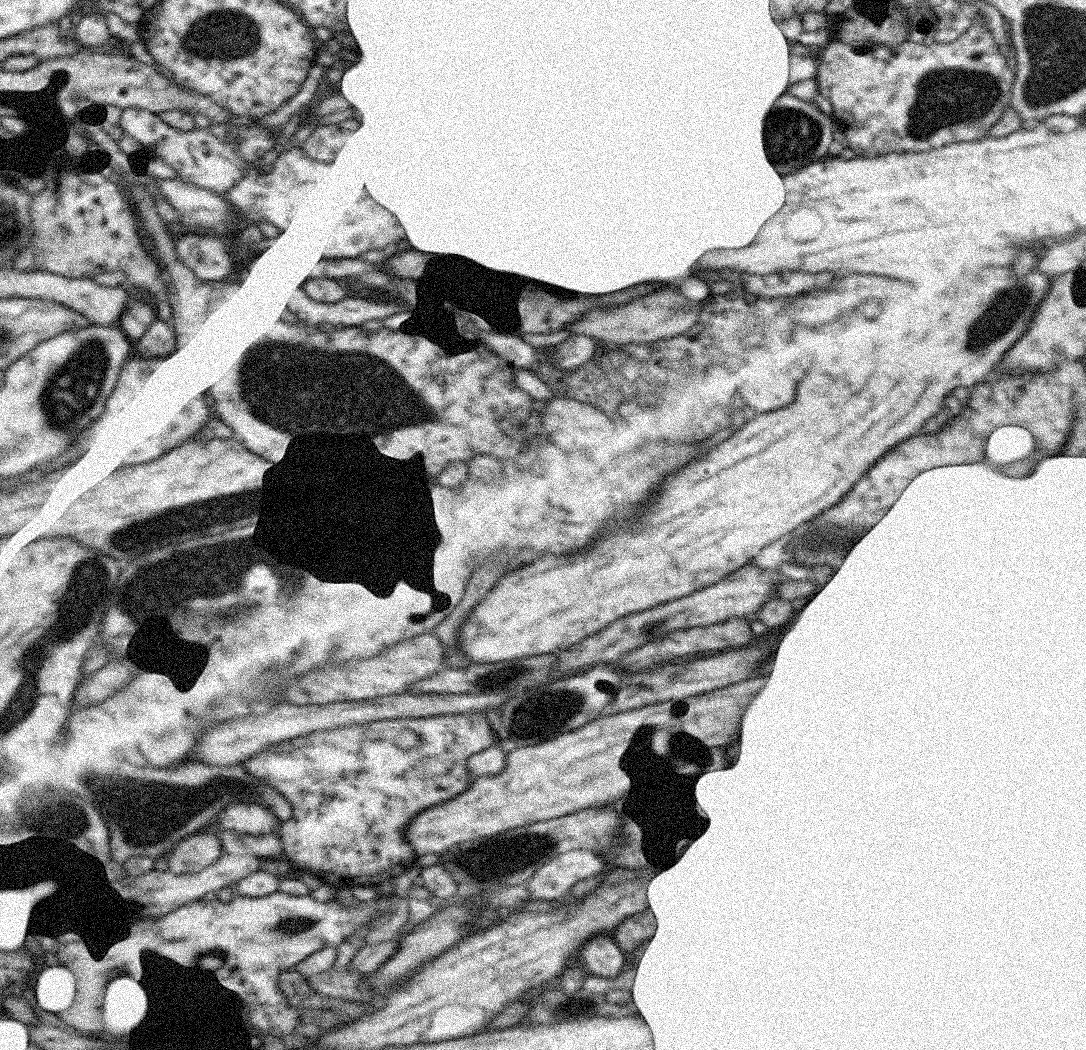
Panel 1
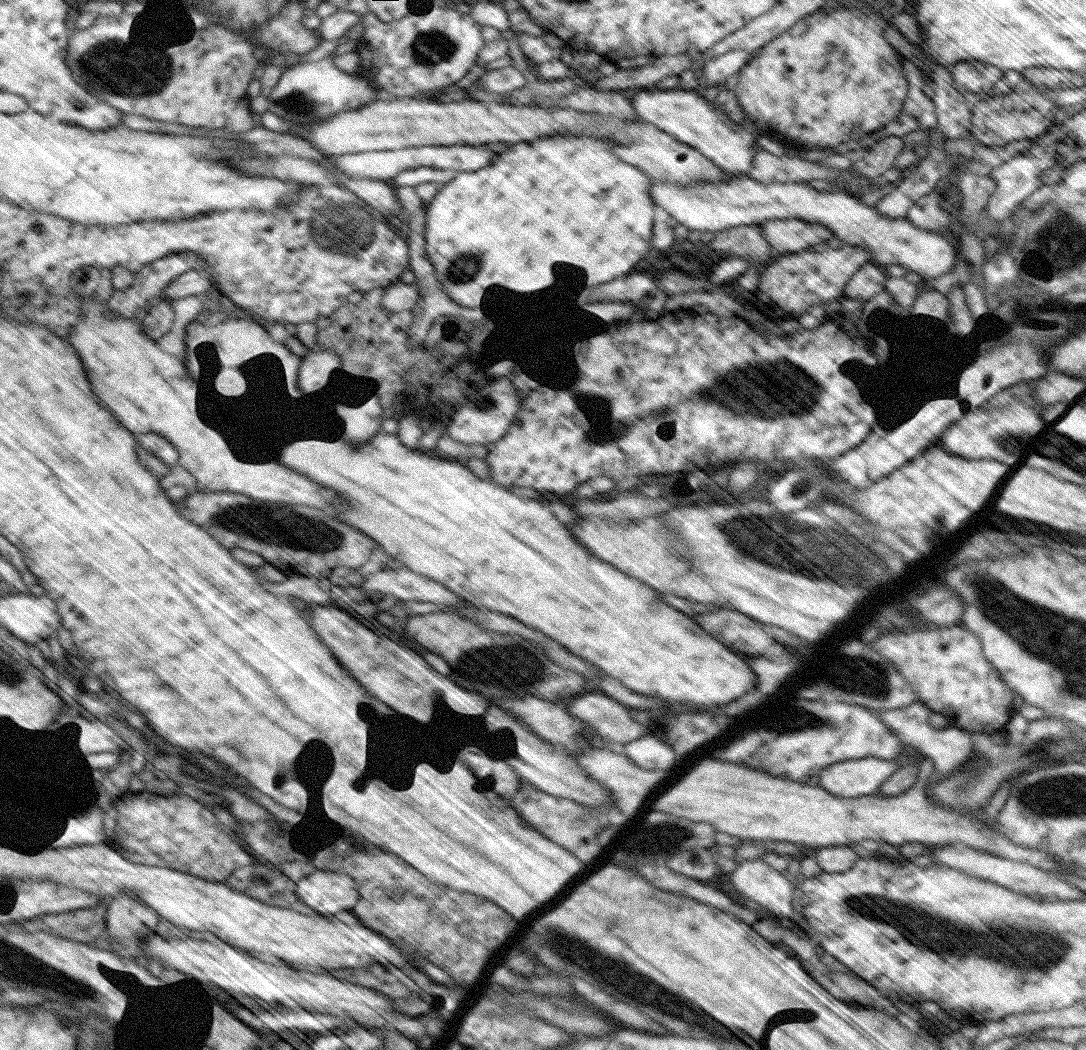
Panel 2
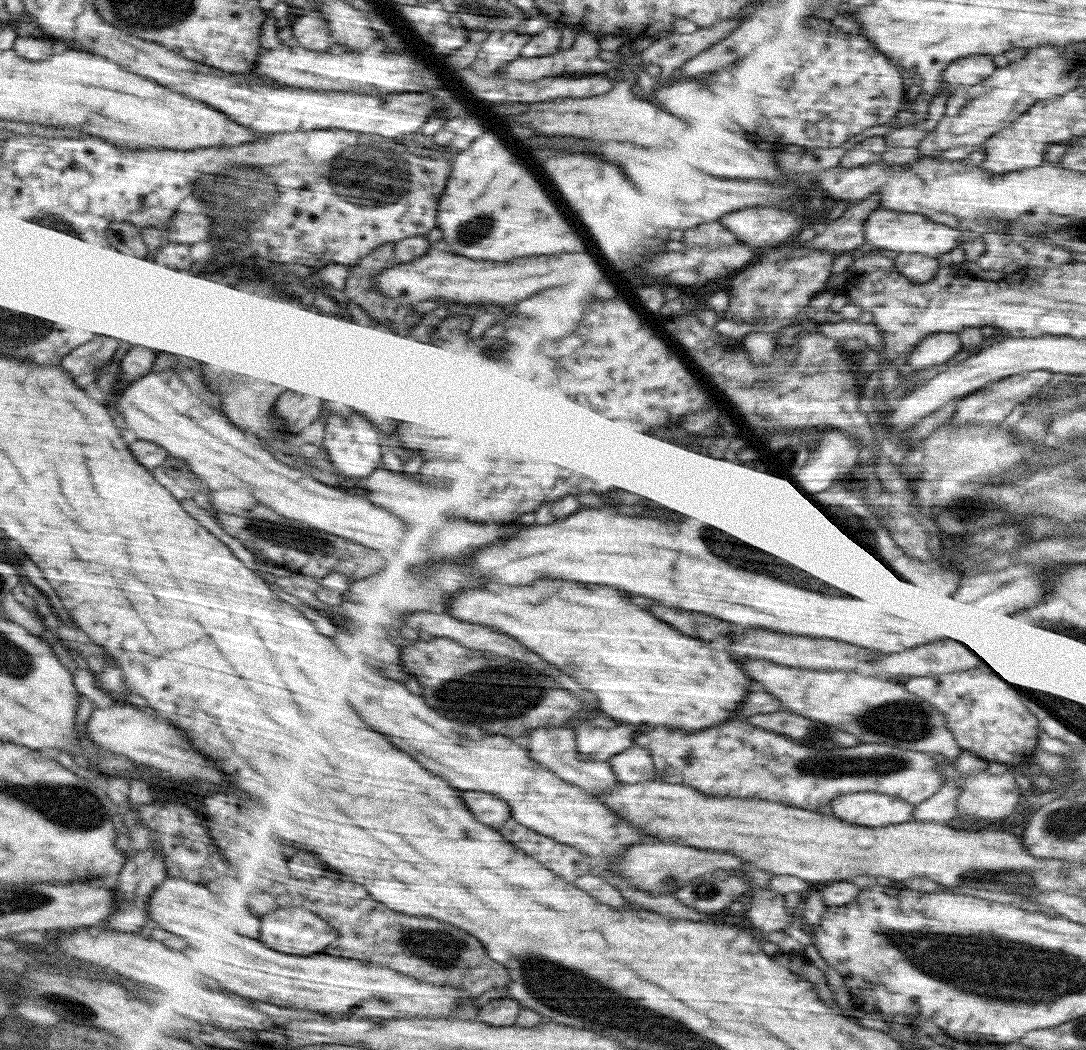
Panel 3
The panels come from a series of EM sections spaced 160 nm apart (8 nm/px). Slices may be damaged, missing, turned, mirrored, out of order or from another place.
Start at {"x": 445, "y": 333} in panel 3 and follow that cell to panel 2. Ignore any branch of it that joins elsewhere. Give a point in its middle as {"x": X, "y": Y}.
{"x": 485, "y": 420}

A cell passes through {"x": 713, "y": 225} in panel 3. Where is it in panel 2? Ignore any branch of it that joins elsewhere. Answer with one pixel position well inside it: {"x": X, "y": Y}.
{"x": 745, "y": 241}

